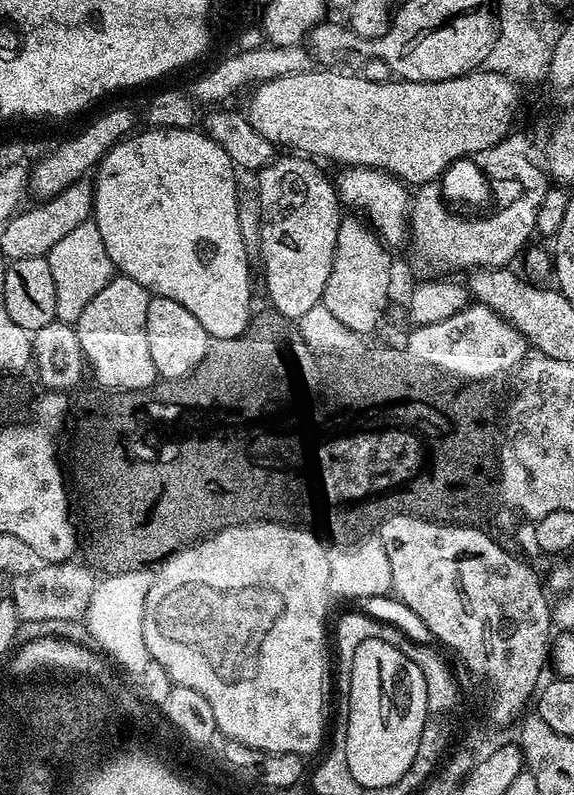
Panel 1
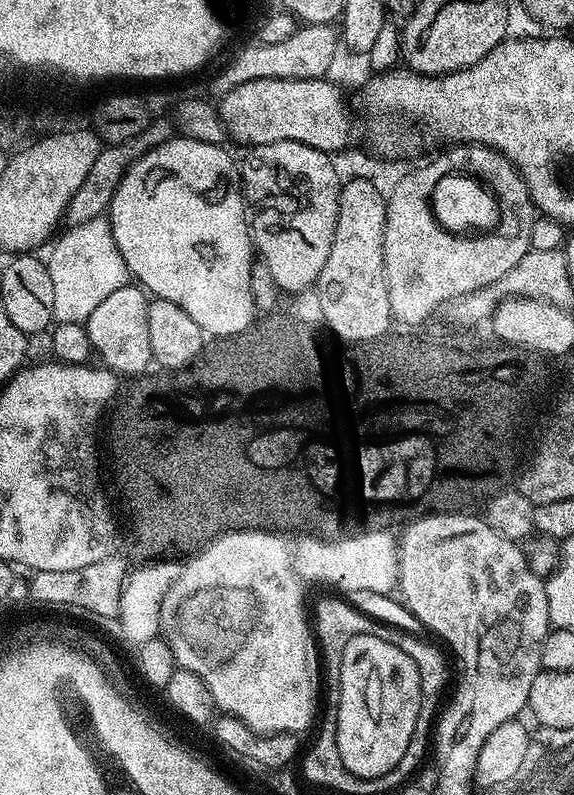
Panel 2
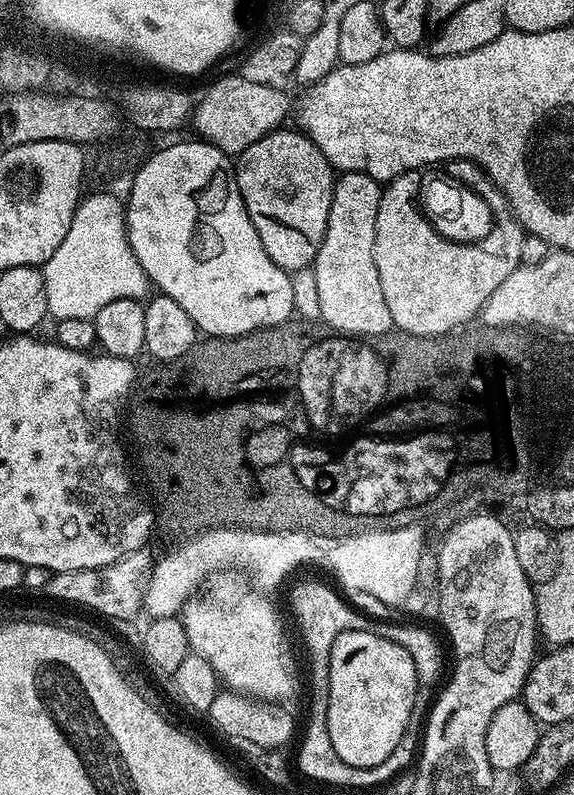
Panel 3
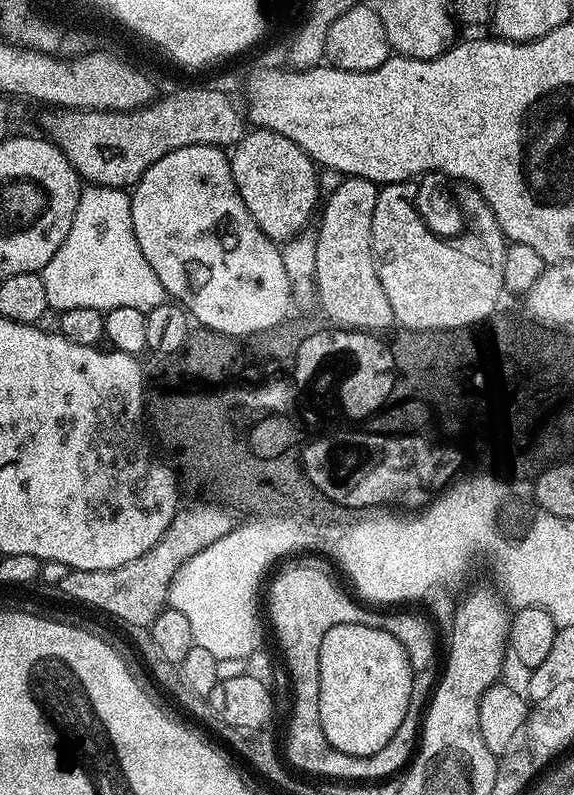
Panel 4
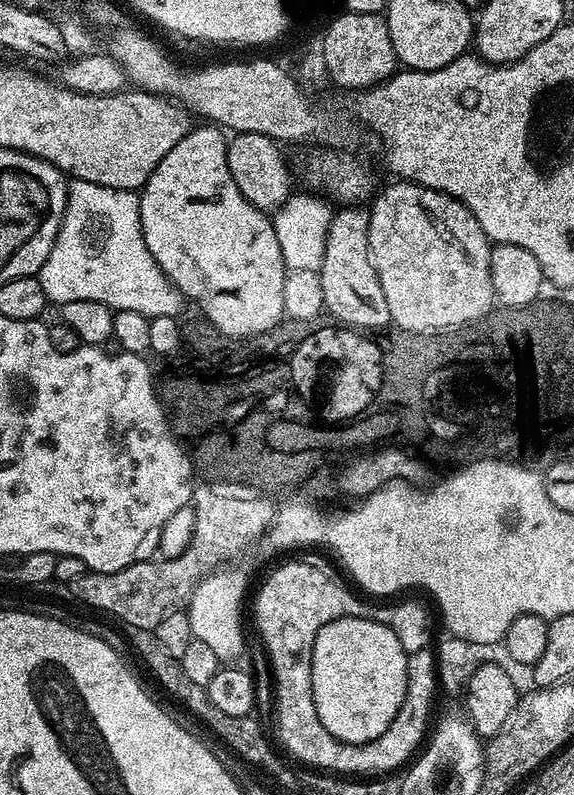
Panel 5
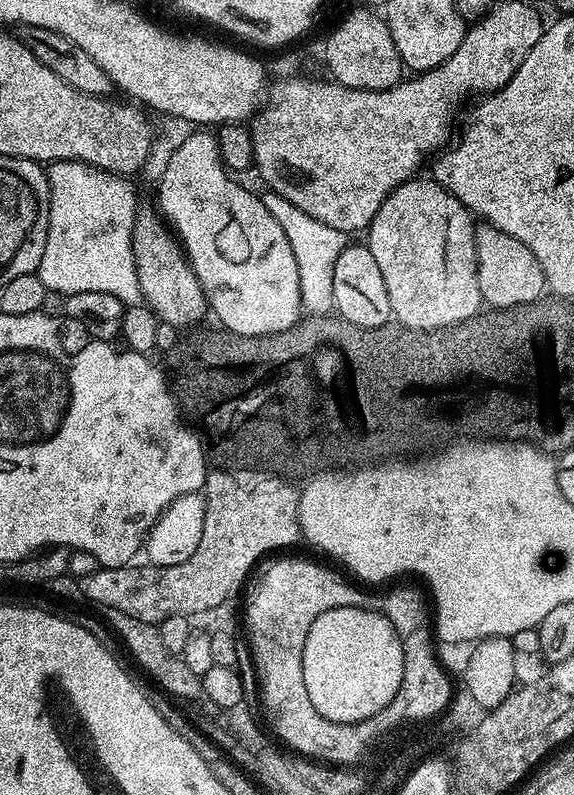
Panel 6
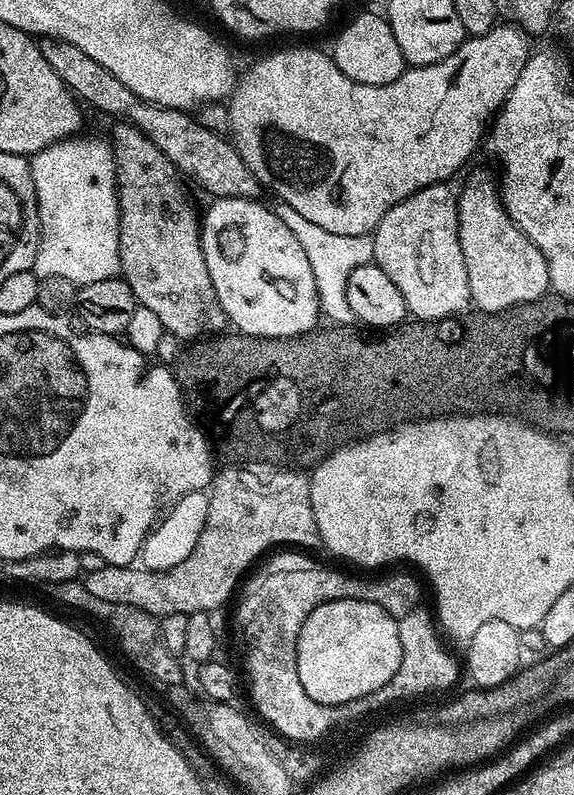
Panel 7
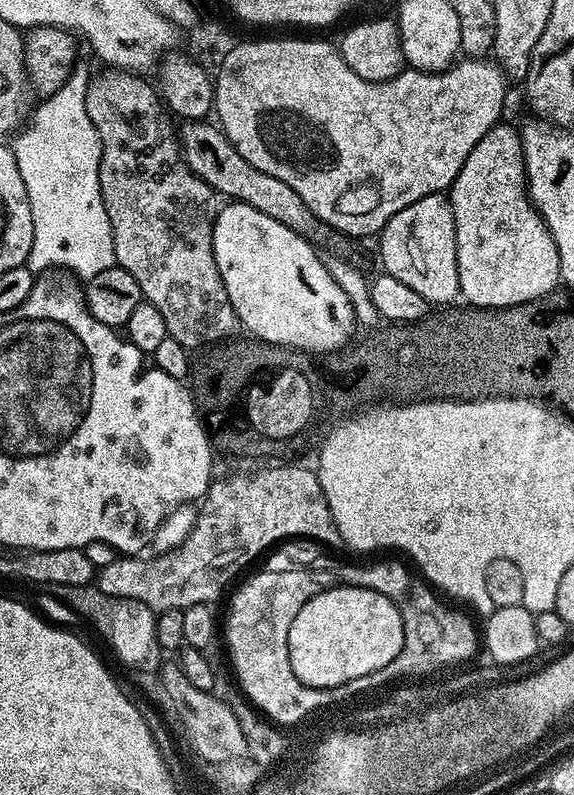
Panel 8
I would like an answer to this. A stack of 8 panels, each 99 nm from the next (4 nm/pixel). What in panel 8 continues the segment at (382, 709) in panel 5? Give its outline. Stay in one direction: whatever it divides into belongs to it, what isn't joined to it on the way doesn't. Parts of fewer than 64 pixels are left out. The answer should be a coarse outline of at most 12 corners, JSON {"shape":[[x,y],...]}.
{"shape":[[341,584],[290,626],[290,666],[311,688],[391,668],[395,599]]}

